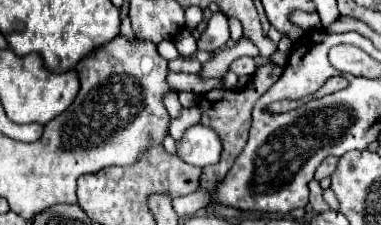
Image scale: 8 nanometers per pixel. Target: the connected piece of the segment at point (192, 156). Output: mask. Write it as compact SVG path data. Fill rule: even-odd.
M204 124L190 126L176 142L176 156L192 166L210 166L220 160L222 142L214 128Z

